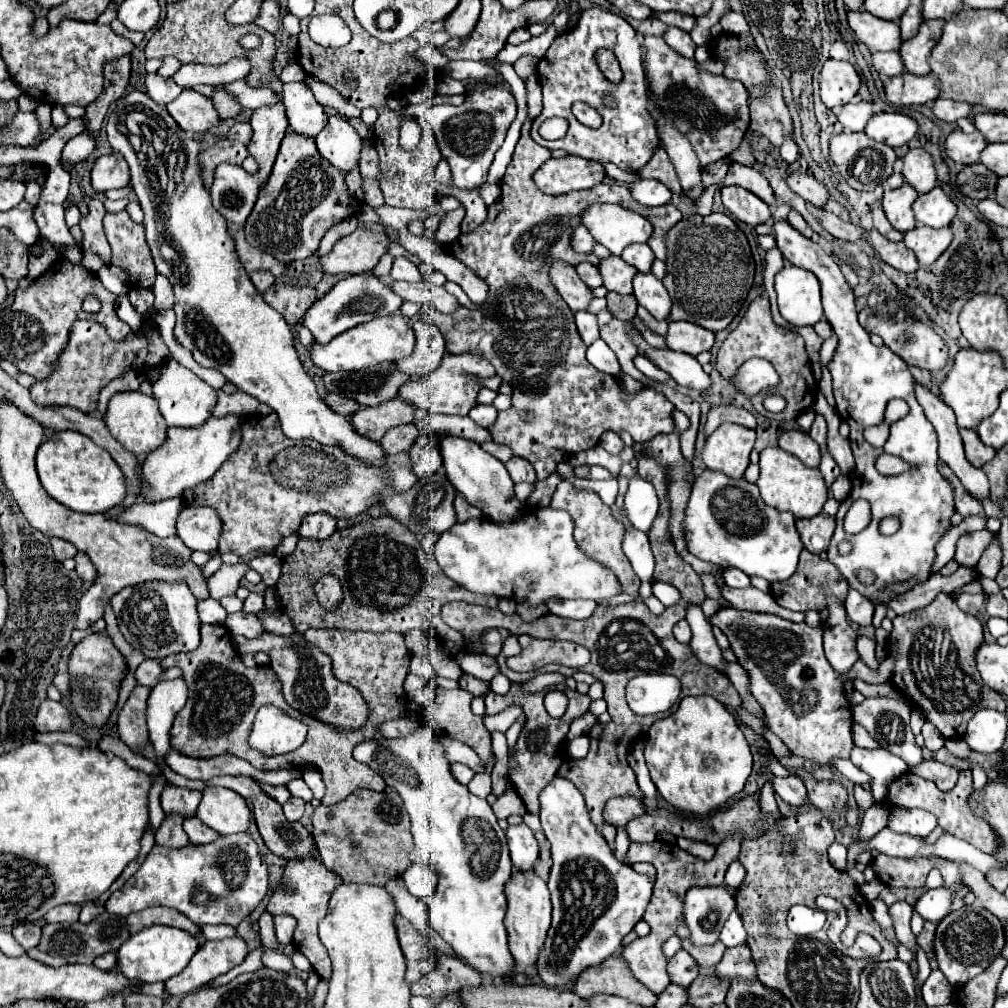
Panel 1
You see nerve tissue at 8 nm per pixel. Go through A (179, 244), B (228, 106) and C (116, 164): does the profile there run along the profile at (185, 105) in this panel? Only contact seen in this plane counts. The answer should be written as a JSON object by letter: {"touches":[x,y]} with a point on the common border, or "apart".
{"A":{"touches":[175,122]},"B":{"touches":[215,109]},"C":"apart"}

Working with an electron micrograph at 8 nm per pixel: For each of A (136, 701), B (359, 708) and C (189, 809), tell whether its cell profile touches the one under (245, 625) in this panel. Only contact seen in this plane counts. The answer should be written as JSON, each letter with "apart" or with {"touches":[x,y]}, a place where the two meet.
{"A":"apart","B":{"touches":[248,637]},"C":"apart"}

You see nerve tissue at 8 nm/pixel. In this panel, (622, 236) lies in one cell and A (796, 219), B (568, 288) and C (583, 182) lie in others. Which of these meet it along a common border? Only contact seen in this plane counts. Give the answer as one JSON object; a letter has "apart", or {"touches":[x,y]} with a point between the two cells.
{"A":"apart","B":"apart","C":"apart"}

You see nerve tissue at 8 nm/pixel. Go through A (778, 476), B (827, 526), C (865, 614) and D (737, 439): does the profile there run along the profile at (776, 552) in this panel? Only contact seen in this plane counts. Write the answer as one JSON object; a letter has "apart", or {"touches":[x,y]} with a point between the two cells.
{"A":{"touches":[770,505]},"B":{"touches":[798,534]},"C":"apart","D":{"touches":[724,473]}}

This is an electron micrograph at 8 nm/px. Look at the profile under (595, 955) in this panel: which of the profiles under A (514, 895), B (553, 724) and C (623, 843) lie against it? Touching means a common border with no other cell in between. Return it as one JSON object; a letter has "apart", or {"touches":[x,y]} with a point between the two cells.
{"A":{"touches":[550,922]},"B":{"touches":[540,792]},"C":{"touches":[616,856]}}

